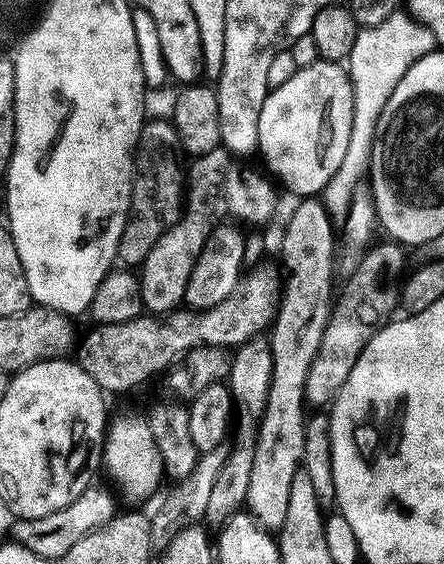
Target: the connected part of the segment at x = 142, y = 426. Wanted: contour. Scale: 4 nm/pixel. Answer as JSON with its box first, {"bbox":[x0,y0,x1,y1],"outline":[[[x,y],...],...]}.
{"bbox":[102,415,164,505],"outline":[[[118,415],[109,420],[102,448],[104,471],[114,478],[116,486],[122,490],[130,505],[142,505],[146,498],[161,485],[164,480],[162,457],[152,435],[149,418],[143,415]]]}

